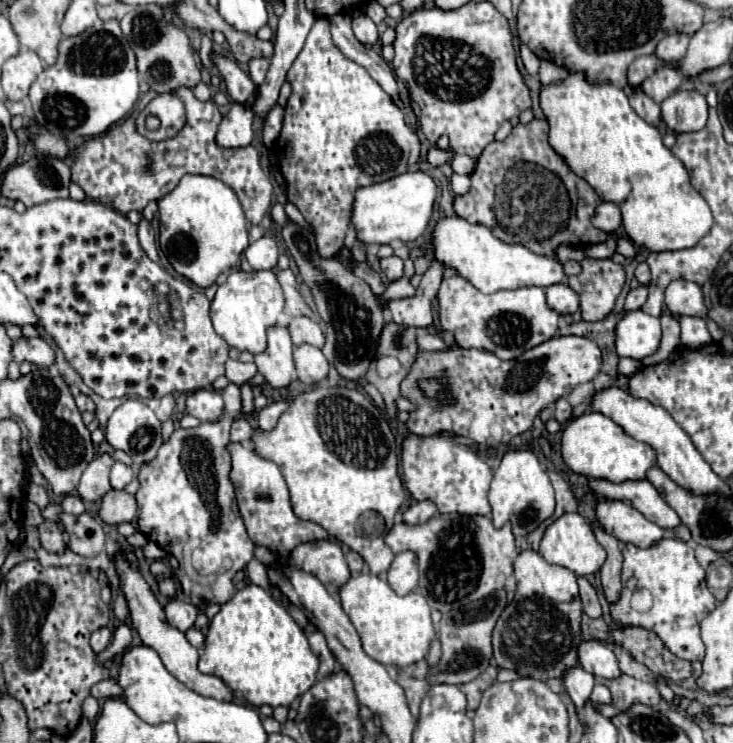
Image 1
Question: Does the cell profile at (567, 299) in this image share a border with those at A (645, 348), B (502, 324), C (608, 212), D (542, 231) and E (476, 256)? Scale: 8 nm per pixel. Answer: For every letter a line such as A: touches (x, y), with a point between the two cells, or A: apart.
A: apart
B: touches (550, 306)
C: apart
D: apart
E: touches (555, 283)

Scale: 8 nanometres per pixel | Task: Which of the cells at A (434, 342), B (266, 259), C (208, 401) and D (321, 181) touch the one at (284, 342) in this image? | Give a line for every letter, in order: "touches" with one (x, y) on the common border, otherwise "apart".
A: apart
B: apart
C: apart
D: apart

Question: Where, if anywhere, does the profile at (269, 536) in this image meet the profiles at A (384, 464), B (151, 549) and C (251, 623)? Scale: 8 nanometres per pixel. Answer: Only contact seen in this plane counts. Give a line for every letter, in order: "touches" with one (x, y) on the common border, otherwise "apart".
A: touches (286, 486)
B: apart
C: apart

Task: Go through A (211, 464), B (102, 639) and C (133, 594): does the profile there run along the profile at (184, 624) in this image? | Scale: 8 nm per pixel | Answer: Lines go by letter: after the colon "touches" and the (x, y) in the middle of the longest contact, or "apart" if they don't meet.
A: touches (188, 601)
B: apart
C: touches (169, 623)

